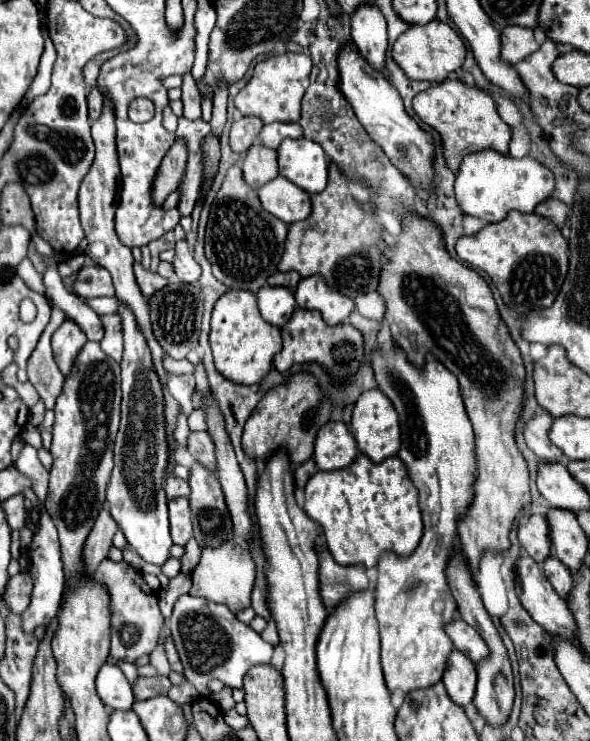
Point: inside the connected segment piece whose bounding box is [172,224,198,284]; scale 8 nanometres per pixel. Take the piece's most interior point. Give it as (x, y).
(184, 264)

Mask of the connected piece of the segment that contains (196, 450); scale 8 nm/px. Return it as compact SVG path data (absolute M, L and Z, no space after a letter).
M190 432L188 450L192 452L192 458L208 466L208 470L212 472L216 470L216 452L214 452L214 444L208 432Z

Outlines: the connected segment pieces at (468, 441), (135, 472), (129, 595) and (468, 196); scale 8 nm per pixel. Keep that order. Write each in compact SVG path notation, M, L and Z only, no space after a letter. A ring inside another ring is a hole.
M394 346L394 352L388 356L382 350L376 350L372 356L372 368L378 382L378 388L392 400L402 428L402 446L398 456L408 468L414 486L420 494L420 510L424 520L424 536L416 548L416 552L408 558L400 558L396 554L382 554L378 562L378 580L376 580L376 620L380 630L380 664L384 672L384 680L390 692L402 690L404 694L420 688L434 686L446 668L448 654L452 652L452 642L442 630L450 618L456 614L456 602L448 590L446 580L446 566L448 556L456 548L458 532L456 524L460 516L466 514L472 496L474 496L474 482L476 482L476 460L474 460L474 434L468 422L468 414L464 410L462 394L458 390L456 378L446 370L432 354L426 356L424 368L416 368L406 360L406 354Z
M118 300L116 314L122 318L124 356L122 356L122 422L114 446L114 470L106 490L106 504L122 528L128 544L152 564L162 566L170 556L168 500L164 482L168 478L168 438L164 426L164 392L156 370L152 370L152 354L136 326L136 318L124 302Z
M104 560L96 572L94 580L104 584L108 594L110 594L110 658L112 660L122 660L122 662L136 662L142 654L150 654L156 646L156 638L160 634L160 628L164 624L164 618L158 608L158 596L156 592L146 584L142 578L142 572L134 570L126 562L112 562Z
M494 150L468 154L468 158L464 158L464 162L460 164L454 182L454 194L460 210L466 216L482 218L486 222L500 222L510 210L534 212L534 208L542 200L546 200L552 194L552 190L554 176L546 166L532 160L530 156L516 160Z

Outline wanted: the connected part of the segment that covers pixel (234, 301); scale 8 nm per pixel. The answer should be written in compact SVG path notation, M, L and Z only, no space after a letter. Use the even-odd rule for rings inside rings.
M228 290L214 304L210 320L210 346L214 364L224 378L236 384L258 384L270 370L276 352L282 350L282 334L276 326L262 320L256 298L248 290Z

